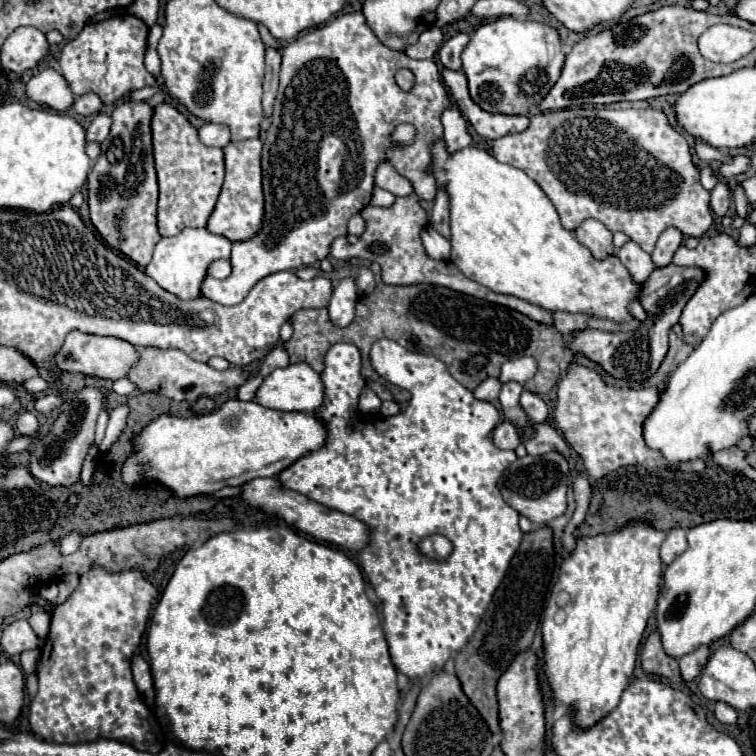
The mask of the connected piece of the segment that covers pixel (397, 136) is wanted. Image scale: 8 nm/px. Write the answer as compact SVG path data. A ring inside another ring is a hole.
M400 125L400 127L396 127L394 129L394 141L396 143L410 143L410 141L414 141L414 127L412 125Z

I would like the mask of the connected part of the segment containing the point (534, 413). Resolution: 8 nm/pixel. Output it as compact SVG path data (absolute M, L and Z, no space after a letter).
M524 391L524 393L522 393L522 397L520 397L520 407L528 413L528 417L530 417L532 423L544 423L546 417L548 417L548 407L546 407L546 403L544 403L538 395L534 395L534 393L530 393L530 391Z

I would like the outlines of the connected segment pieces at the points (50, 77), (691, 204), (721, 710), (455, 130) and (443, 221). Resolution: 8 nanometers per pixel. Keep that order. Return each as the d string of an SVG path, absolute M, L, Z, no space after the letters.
M42 69L38 75L34 75L26 87L26 93L32 101L58 113L66 113L74 101L72 89L68 89L64 77L54 69Z
M646 100L640 101L640 109L638 109L637 102L621 101L613 103L604 109L562 109L562 111L548 111L548 113L540 113L540 115L534 115L530 117L530 127L524 131L524 133L514 133L514 135L506 135L506 137L500 137L492 143L492 151L494 151L494 157L500 161L500 163L508 163L512 167L518 167L522 169L528 177L532 177L540 187L542 191L548 195L548 199L554 203L560 219L562 219L562 225L570 231L574 231L584 219L592 217L592 219L598 219L600 223L604 223L612 233L614 231L622 231L626 233L632 241L636 241L646 253L652 253L654 245L656 245L656 239L658 235L674 225L678 227L684 235L688 237L702 237L710 231L712 227L712 213L710 213L710 193L700 185L700 177L698 177L698 169L694 167L692 163L692 155L690 155L690 147L686 143L686 139L668 123L666 115L662 111L654 111L653 108L648 106Z
M716 703L714 715L716 715L716 719L718 719L720 723L724 723L724 725L736 723L736 709L732 709L732 707L726 705L726 703Z
M452 105L448 111L444 111L442 125L444 125L444 143L446 143L446 149L450 155L454 155L456 151L460 151L472 143L468 125L462 119L456 105Z
M440 187L438 193L436 193L436 203L434 203L434 209L432 209L430 225L440 235L444 235L446 239L450 239L450 197L448 197L448 193L446 193L444 187Z

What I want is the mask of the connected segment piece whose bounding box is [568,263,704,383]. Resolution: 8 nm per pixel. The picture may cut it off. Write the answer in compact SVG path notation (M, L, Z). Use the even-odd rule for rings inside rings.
M670 263L664 269L654 269L648 281L644 281L640 293L640 303L648 311L648 319L640 323L636 331L606 333L586 327L580 329L580 333L570 333L568 349L574 355L584 355L590 361L598 363L608 375L616 379L626 379L630 383L644 383L662 365L668 353L668 331L678 323L686 301L692 297L692 293L702 283L702 279L704 279L704 271L698 267L678 267Z

